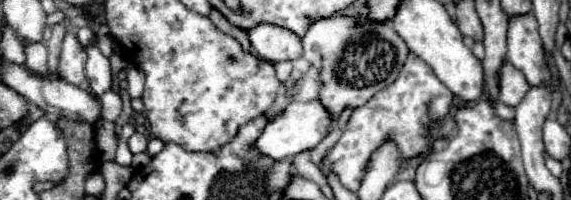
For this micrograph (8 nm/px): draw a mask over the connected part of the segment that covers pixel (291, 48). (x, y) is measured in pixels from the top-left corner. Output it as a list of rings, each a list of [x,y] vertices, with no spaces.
[[[259,23],[247,31],[249,41],[257,57],[267,59],[269,63],[279,61],[297,61],[303,55],[301,37],[285,27],[275,27],[271,23]]]

